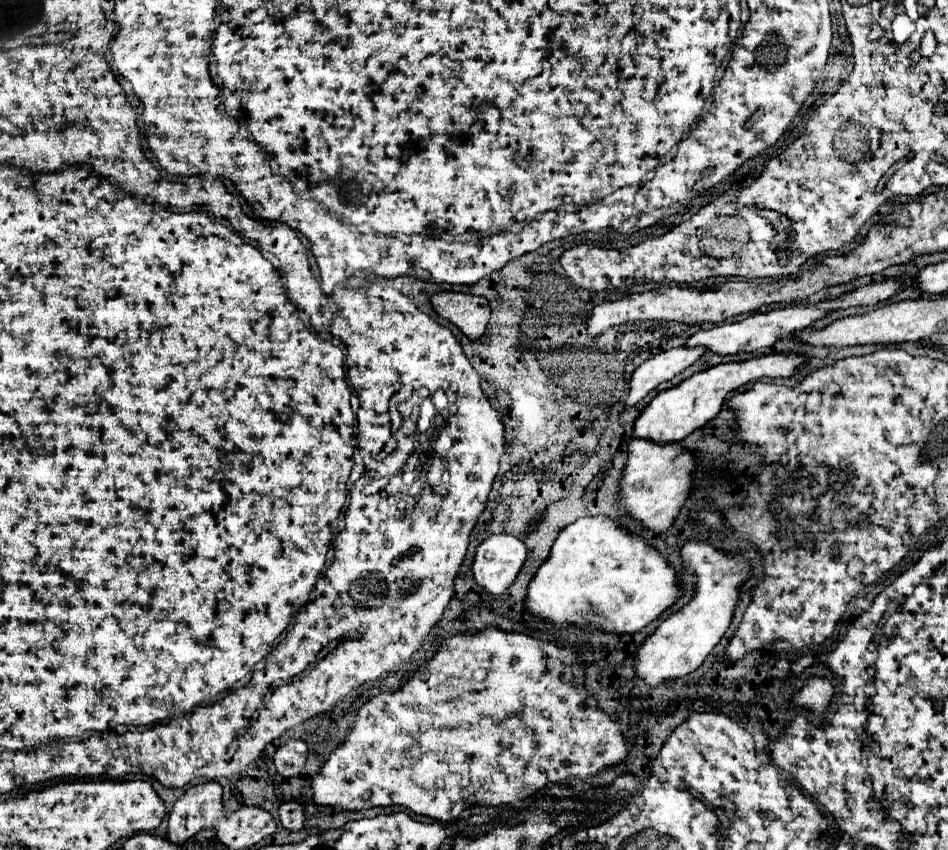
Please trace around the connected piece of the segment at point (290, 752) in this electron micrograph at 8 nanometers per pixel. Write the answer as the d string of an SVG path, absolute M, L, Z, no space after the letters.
M287 739L275 753L275 767L283 777L297 777L305 767L307 745L301 739Z

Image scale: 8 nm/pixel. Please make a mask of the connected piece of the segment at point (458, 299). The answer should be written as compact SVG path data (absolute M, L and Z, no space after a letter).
M443 291L431 297L433 309L453 325L457 325L469 339L479 339L489 323L489 303L485 297Z

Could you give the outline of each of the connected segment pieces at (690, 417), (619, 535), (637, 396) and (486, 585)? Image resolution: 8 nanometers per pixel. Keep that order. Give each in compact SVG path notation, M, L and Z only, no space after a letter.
M771 353L771 355L753 357L741 363L721 363L721 365L709 367L707 371L699 371L693 377L685 379L681 385L671 387L667 391L659 391L659 395L637 417L635 437L649 437L657 443L683 441L689 433L693 433L695 429L701 429L707 421L715 419L715 415L723 409L723 403L731 391L737 391L739 387L751 381L757 381L761 377L789 379L807 361L809 357L803 353Z
M597 515L579 519L559 533L549 559L529 583L525 609L555 625L635 633L669 609L681 593L679 571L659 549Z
M677 347L677 349L661 351L659 355L641 363L631 377L627 407L637 405L647 393L657 389L661 383L671 381L675 375L691 367L703 353L705 347Z
M491 535L475 553L475 581L491 595L503 595L527 559L527 547L513 535Z

